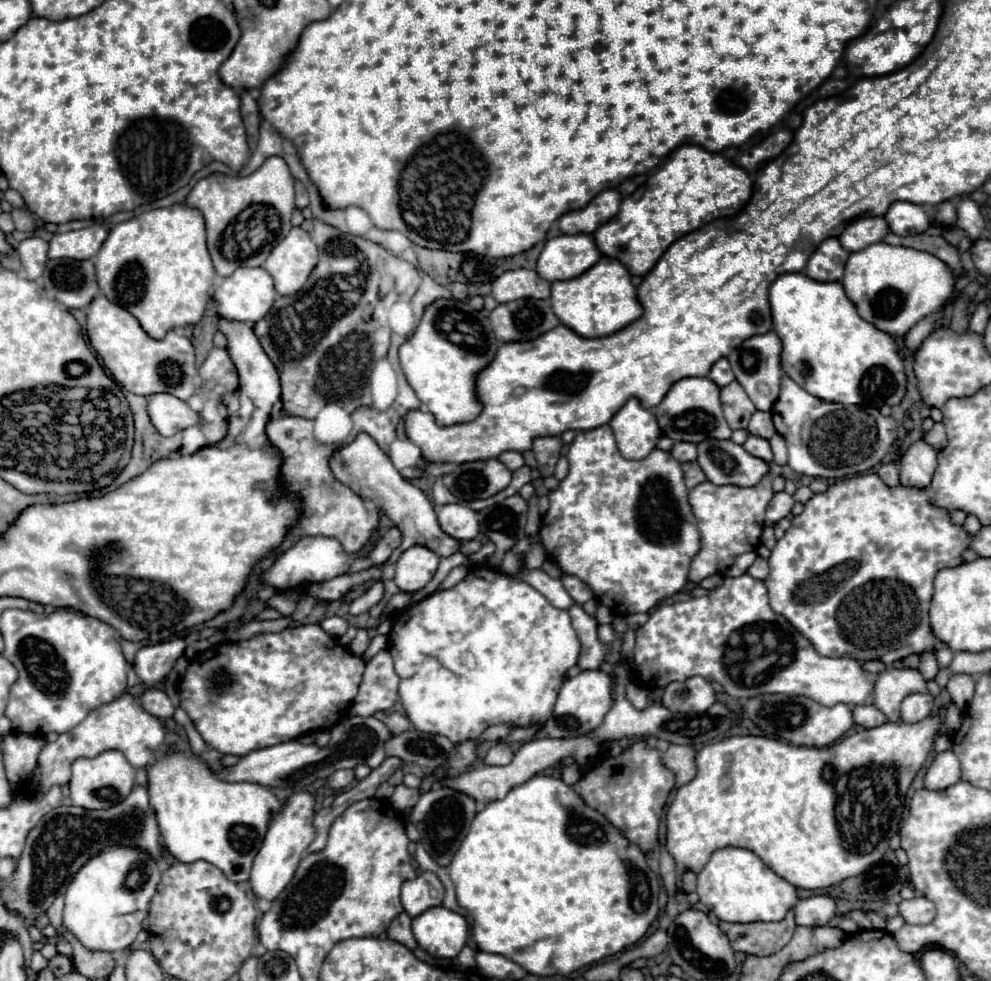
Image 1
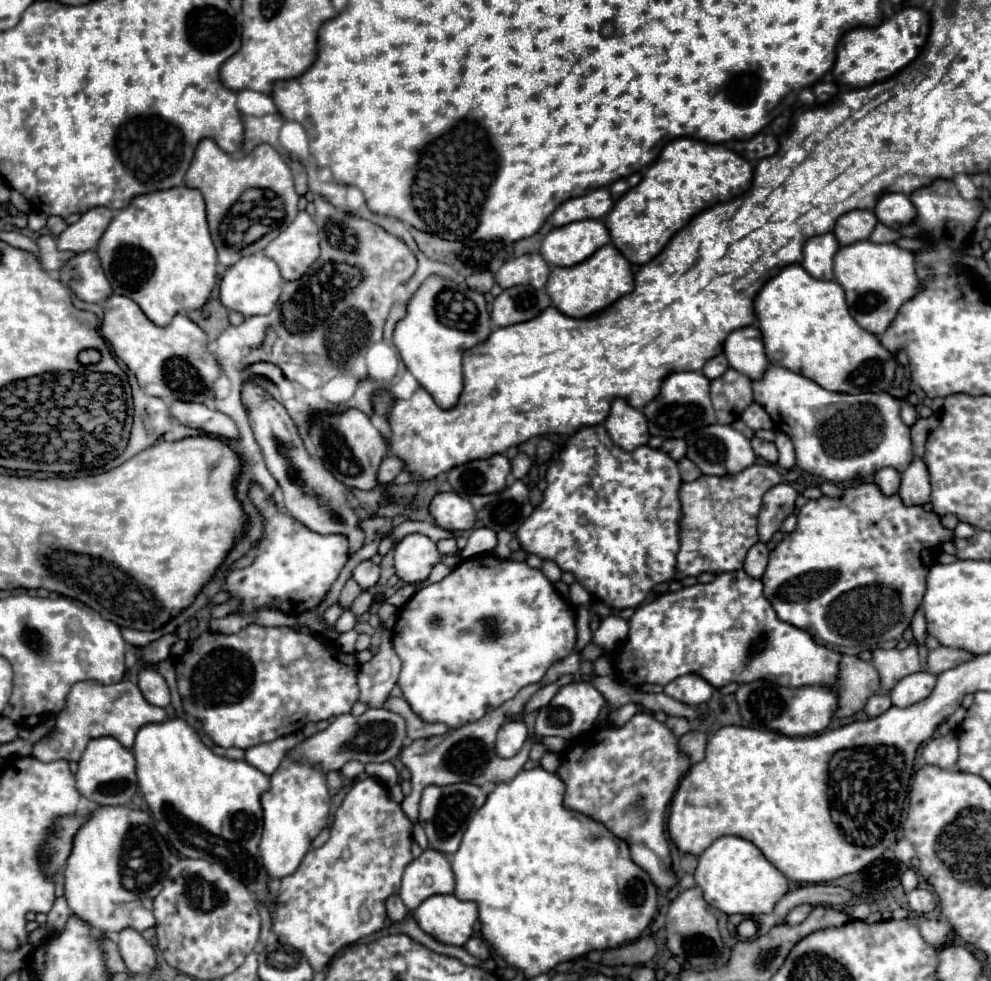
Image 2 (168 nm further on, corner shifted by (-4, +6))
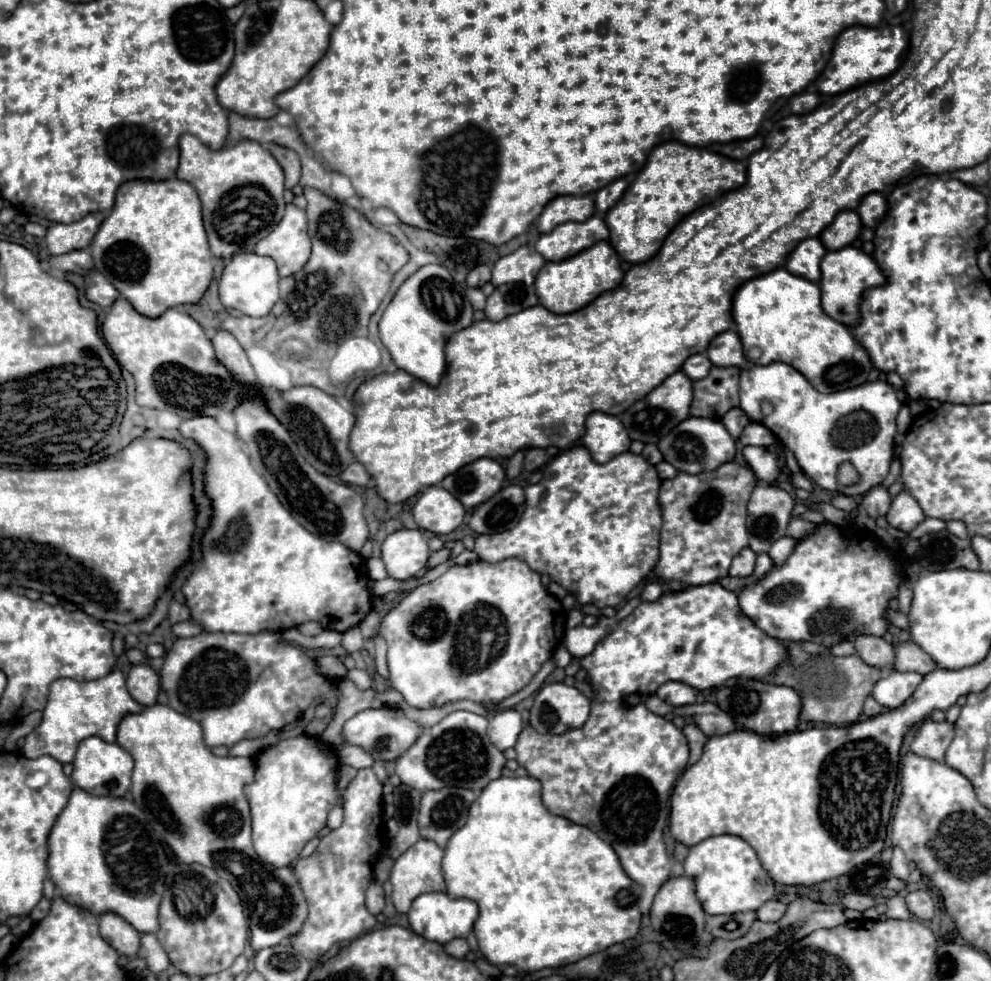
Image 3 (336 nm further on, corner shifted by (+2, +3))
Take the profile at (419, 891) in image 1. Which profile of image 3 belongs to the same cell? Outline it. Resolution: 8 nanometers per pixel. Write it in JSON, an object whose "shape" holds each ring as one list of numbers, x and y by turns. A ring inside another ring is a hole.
{"shape":[[423,838,395,860,389,880,391,880,391,886,393,886,391,900,393,900,395,910,399,914,407,914,411,904,413,904,413,900,419,894,445,892,445,878,443,878,443,870,441,870,441,860,443,860,443,850,435,842,423,840]]}

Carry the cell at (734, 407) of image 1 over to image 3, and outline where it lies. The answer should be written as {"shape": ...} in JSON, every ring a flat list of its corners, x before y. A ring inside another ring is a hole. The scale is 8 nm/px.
{"shape":[[713,368,707,378,693,382,693,404,691,404,691,416,701,418,723,418,731,408,739,406,739,368]]}

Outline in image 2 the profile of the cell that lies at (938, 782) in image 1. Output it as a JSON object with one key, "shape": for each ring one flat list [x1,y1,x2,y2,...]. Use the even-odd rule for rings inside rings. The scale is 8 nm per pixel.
{"shape":[[951,731,947,735,937,735,923,745,923,759,929,765,937,765,943,769,951,769,957,763,957,735]]}

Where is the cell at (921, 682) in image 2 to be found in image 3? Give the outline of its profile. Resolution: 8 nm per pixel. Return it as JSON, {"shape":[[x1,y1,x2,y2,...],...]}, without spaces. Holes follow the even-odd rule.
{"shape":[[889,672,875,684,873,698,887,708,897,708,913,694,921,680,923,676,917,672]]}

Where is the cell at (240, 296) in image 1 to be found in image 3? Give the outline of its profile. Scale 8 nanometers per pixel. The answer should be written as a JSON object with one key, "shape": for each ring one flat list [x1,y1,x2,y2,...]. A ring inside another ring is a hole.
{"shape":[[241,252,231,258,219,278,219,298,225,308,241,310,247,316,267,316,273,304,279,300,279,274,271,258,259,256,255,252]]}

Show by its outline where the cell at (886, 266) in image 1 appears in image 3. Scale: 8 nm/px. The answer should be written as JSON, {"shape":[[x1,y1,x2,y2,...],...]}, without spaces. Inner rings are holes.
{"shape":[[847,246,841,250,827,252,821,262,821,304,823,310,837,322,847,328,857,326,861,322,861,294,873,286,885,286,885,274,881,274,881,266,877,260,855,246]]}

